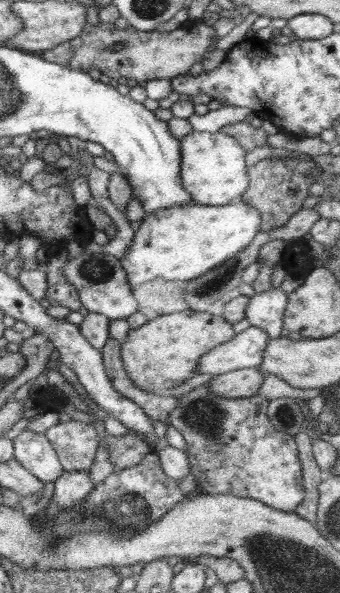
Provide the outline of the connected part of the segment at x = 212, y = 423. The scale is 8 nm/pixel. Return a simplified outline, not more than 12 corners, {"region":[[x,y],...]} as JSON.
{"region":[[200,385],[168,415],[202,494],[294,512],[296,440],[262,396]]}

